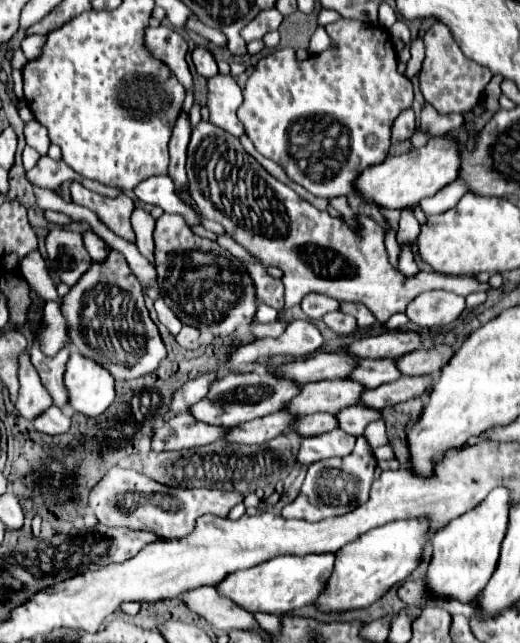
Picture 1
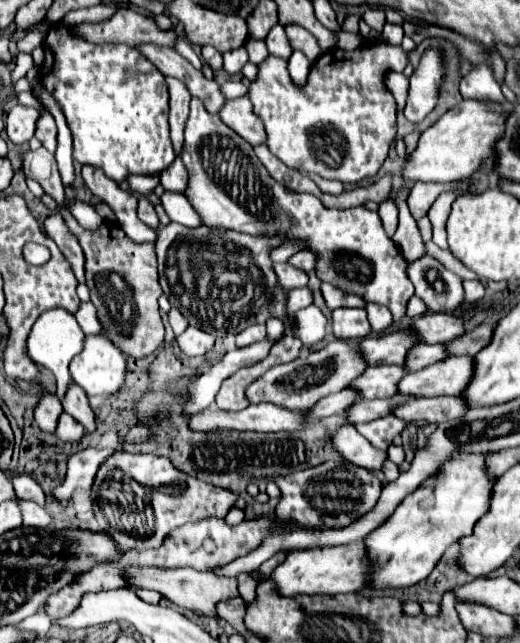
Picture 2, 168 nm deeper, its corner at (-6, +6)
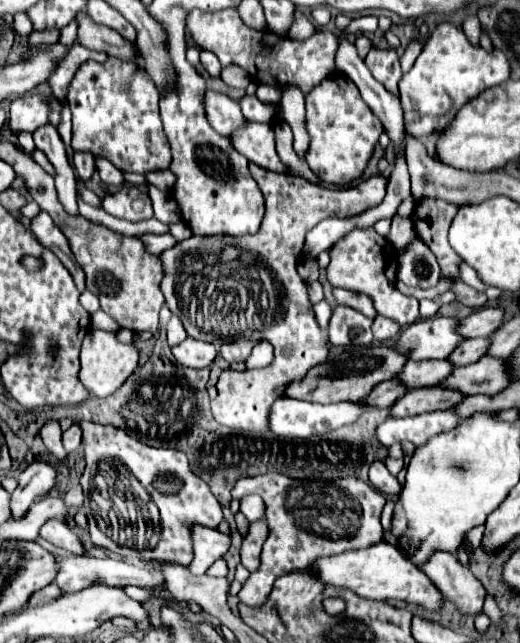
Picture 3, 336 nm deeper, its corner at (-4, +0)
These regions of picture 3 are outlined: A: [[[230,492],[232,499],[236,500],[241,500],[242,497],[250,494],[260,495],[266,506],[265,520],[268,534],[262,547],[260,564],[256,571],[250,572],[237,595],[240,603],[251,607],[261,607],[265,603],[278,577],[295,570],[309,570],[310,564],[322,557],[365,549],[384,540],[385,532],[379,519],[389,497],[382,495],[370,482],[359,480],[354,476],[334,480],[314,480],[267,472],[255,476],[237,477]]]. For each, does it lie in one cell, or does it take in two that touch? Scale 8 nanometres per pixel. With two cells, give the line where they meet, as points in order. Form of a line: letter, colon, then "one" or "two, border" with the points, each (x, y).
A: one

